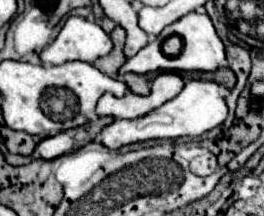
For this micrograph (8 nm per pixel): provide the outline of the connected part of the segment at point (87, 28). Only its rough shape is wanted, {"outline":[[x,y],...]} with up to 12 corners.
{"outline":[[68,17],[42,65],[96,61],[112,51],[94,21]]}

